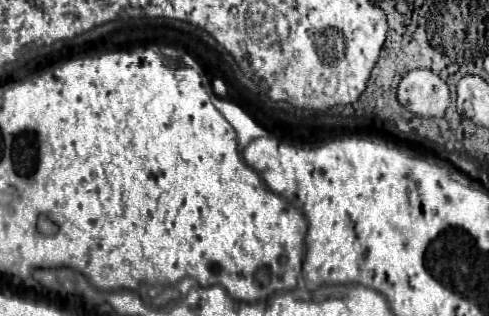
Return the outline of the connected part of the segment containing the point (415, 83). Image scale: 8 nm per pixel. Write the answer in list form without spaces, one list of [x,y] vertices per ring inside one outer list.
[[[417,68],[403,76],[397,98],[417,116],[443,116],[449,106],[449,88],[433,70]]]

